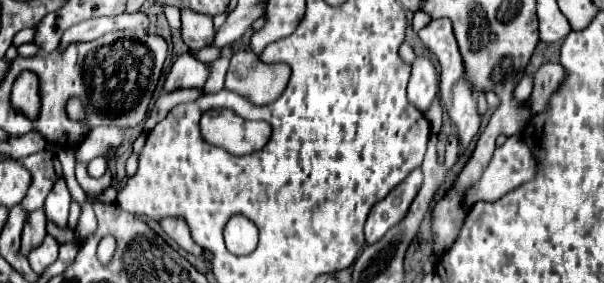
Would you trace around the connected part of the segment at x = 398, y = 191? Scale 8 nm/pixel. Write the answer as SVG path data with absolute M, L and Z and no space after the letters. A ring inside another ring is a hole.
M417 168L401 184L397 184L383 200L379 200L373 206L373 210L369 212L369 218L365 222L367 244L377 242L391 226L401 222L401 218L409 210L409 204L413 202L415 194L419 192L421 184L423 184L423 174Z

